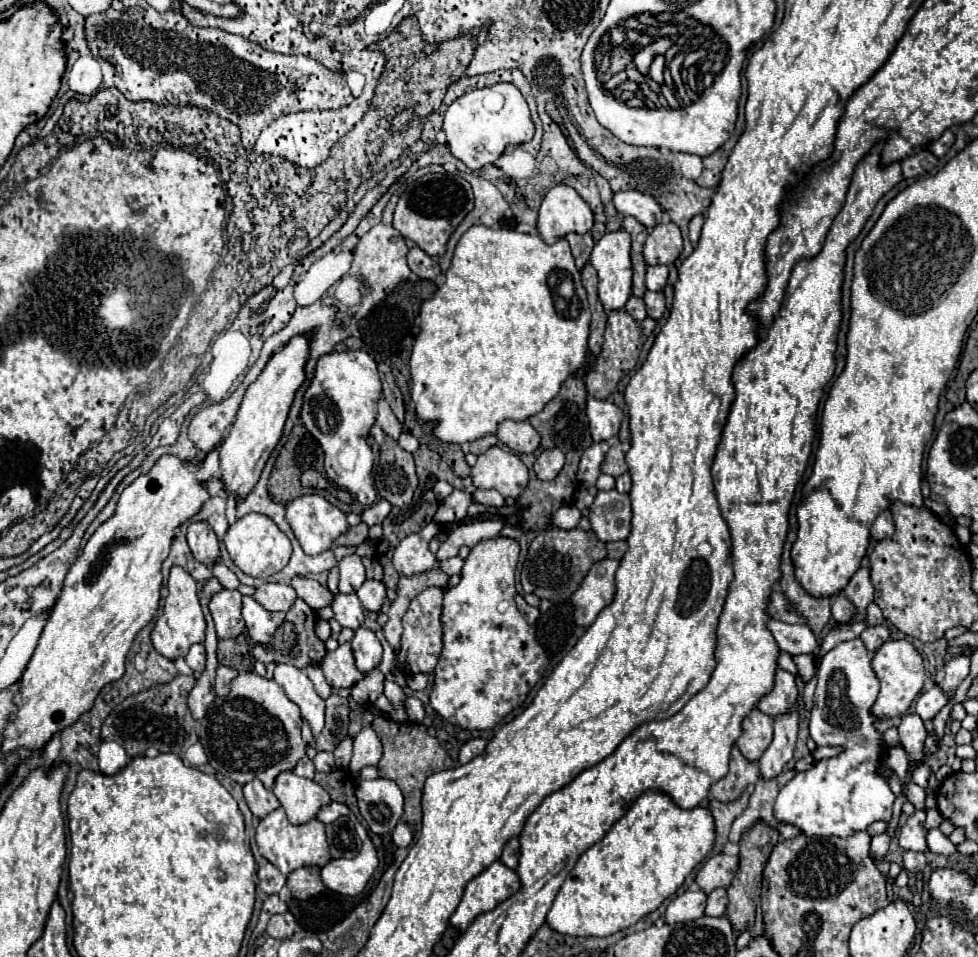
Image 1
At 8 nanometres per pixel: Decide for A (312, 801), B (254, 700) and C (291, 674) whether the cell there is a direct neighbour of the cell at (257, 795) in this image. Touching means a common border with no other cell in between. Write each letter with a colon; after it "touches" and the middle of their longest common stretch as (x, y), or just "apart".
A: touches (276, 797)
B: touches (258, 780)
C: apart

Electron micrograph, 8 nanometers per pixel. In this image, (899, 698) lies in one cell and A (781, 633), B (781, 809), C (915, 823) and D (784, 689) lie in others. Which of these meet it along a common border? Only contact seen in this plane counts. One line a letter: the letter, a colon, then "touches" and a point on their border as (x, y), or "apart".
A: apart
B: touches (879, 687)
C: apart
D: apart

